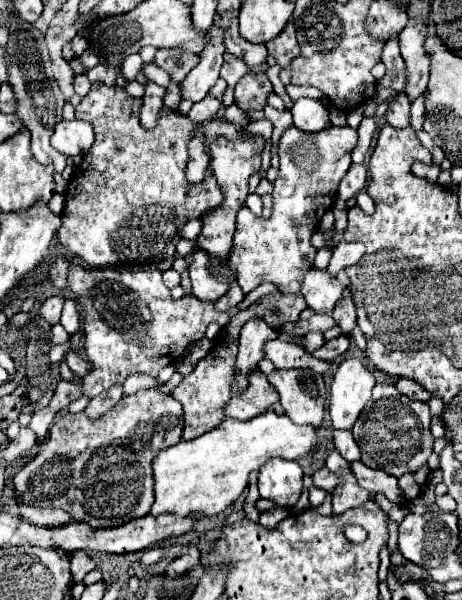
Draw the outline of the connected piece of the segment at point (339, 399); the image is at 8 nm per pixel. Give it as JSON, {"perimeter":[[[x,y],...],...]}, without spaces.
{"perimeter":[[[347,358],[337,366],[329,396],[329,414],[335,430],[353,428],[353,422],[371,398],[373,386],[375,376],[361,364],[361,360]]]}

